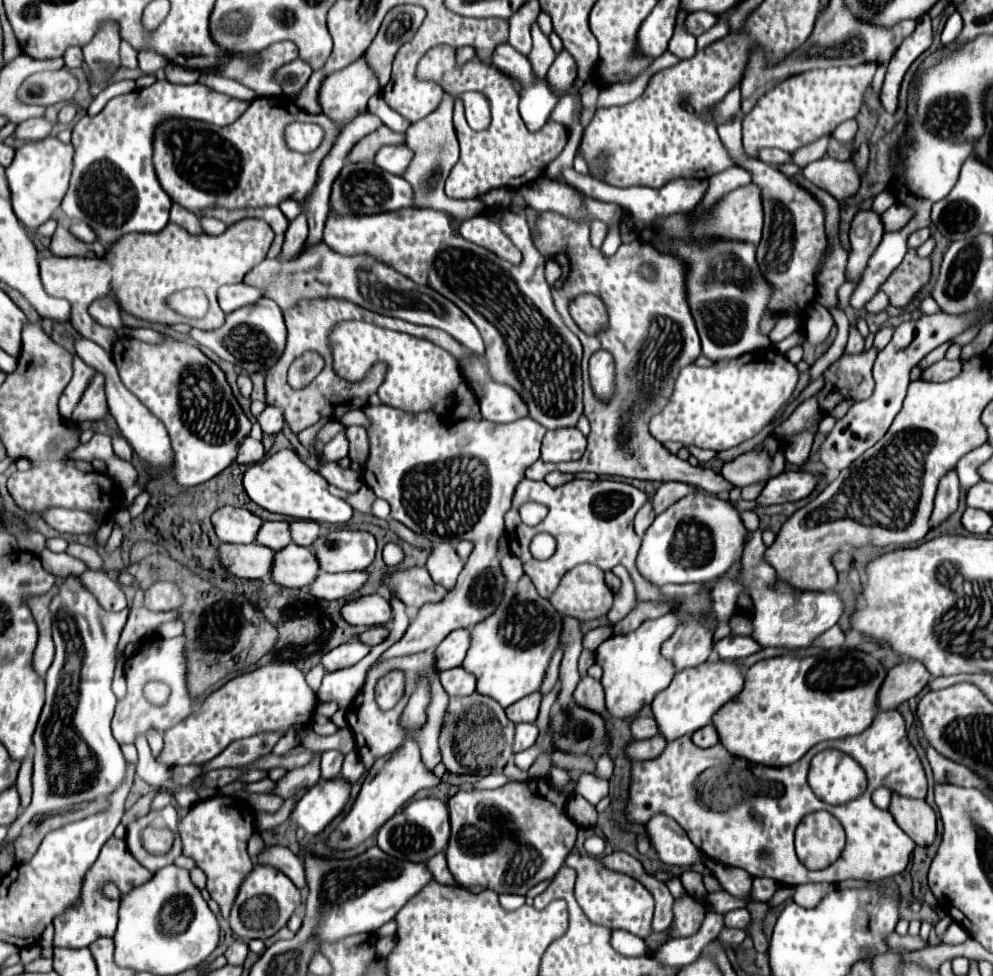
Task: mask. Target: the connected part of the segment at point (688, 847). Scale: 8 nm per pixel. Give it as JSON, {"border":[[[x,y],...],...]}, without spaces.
{"border":[[[658,813],[646,823],[646,829],[652,847],[666,865],[691,867],[696,863],[704,863],[703,854],[692,845],[686,831],[682,831],[672,817]]]}

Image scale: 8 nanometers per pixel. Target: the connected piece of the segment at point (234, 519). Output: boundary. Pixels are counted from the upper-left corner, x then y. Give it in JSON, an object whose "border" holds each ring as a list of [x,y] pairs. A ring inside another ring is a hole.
{"border":[[[222,507],[212,515],[212,525],[218,539],[224,543],[254,543],[262,519],[246,509]]]}

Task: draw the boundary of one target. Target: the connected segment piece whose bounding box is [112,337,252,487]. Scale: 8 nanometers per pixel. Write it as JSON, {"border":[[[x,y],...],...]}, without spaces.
{"border":[[[118,337],[112,357],[124,387],[164,423],[174,451],[168,473],[174,475],[178,485],[200,485],[236,459],[240,441],[250,433],[252,423],[236,401],[224,371],[196,345],[174,337],[166,337],[160,343]]]}

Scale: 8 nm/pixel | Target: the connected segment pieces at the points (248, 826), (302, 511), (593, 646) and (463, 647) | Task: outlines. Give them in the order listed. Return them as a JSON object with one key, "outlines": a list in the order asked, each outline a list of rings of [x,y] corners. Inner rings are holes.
{"outlines":[[[[214,795],[210,799],[202,799],[190,807],[190,813],[178,823],[178,831],[184,845],[184,855],[192,857],[206,873],[206,889],[220,905],[220,915],[228,919],[244,877],[254,869],[254,863],[246,851],[250,835],[256,833],[252,805],[236,795]]],[[[280,449],[272,455],[266,455],[264,461],[252,463],[244,473],[244,489],[256,505],[270,513],[319,524],[345,524],[352,517],[352,507],[346,501],[330,495],[328,481],[312,471],[294,449]]],[[[603,626],[589,631],[584,635],[584,649],[595,652],[598,646],[612,635],[612,627]]],[[[470,629],[452,631],[436,649],[438,669],[444,671],[462,665],[468,649],[470,649]]]]}

